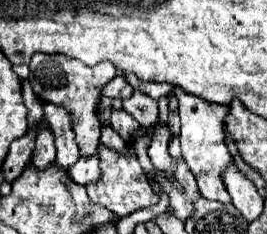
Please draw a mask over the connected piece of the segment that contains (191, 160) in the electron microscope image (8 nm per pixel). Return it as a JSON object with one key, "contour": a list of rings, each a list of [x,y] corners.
{"contour":[[[175,87],[175,97],[179,99],[179,115],[181,115],[181,149],[183,149],[183,159],[189,167],[189,171],[195,175],[197,185],[199,185],[199,193],[205,199],[213,199],[213,201],[221,201],[221,203],[229,203],[231,197],[225,191],[225,185],[221,181],[221,173],[225,169],[225,165],[229,161],[233,161],[233,157],[227,151],[225,145],[225,133],[223,133],[223,121],[229,113],[229,105],[219,105],[219,103],[207,103],[199,97],[193,97],[189,93],[185,93],[181,87]]]}

